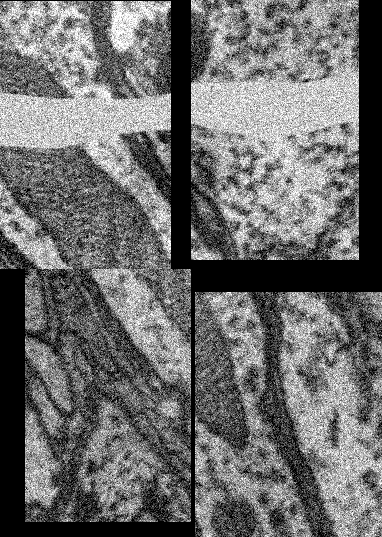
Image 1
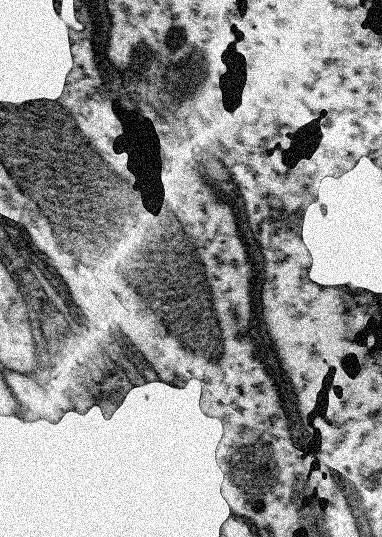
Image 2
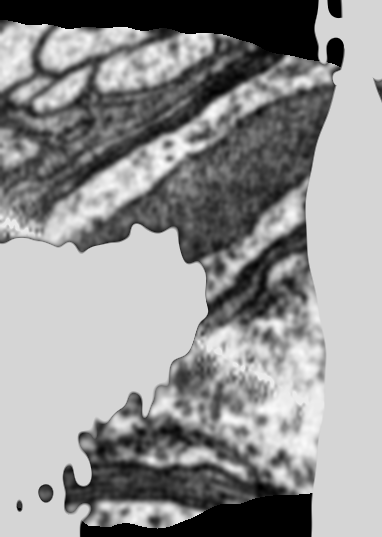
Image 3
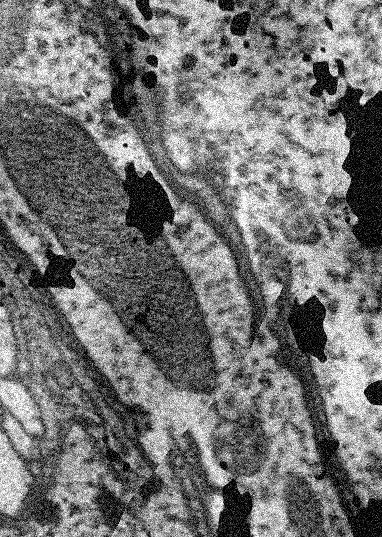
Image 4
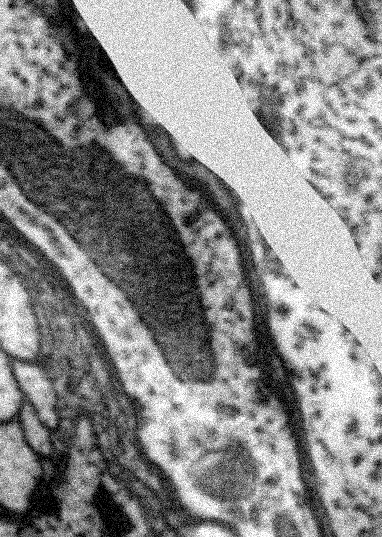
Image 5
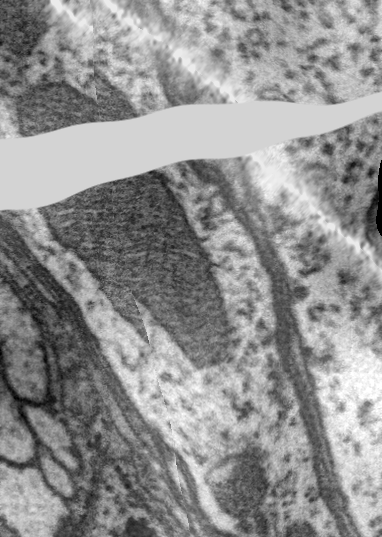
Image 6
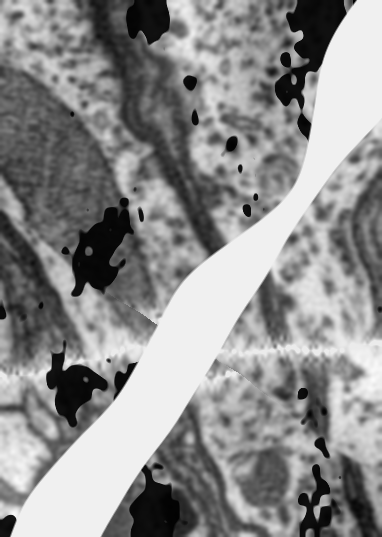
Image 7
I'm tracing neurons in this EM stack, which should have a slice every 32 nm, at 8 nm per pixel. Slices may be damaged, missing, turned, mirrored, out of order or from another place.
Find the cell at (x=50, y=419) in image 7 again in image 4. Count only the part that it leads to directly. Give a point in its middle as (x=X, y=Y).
(x=25, y=444)

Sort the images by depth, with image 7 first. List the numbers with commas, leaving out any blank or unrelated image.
7, 6, 5, 4, 3, 2, 1

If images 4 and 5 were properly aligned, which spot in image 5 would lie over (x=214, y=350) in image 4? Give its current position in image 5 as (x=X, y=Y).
(x=215, y=345)

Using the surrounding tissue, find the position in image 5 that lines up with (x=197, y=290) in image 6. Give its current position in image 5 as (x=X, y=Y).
(x=183, y=303)

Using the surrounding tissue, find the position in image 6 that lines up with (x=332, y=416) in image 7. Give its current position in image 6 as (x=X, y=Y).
(x=330, y=420)

